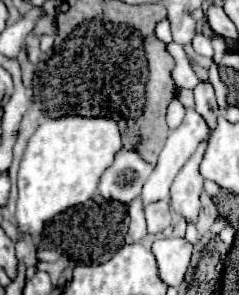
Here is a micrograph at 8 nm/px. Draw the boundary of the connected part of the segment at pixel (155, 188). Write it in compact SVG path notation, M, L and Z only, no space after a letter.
M187 109L183 123L173 129L167 137L167 143L159 155L157 167L151 173L149 181L143 185L141 199L143 203L151 203L157 199L165 199L169 195L169 187L177 177L179 169L187 163L191 153L199 147L199 141L207 141L211 137L211 129L195 109Z

